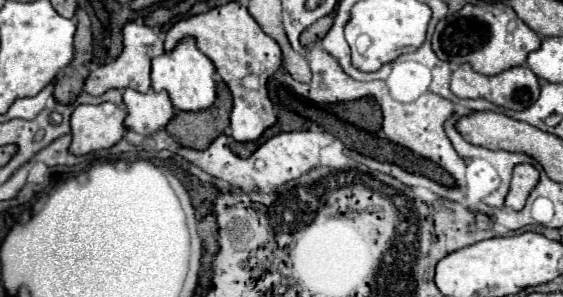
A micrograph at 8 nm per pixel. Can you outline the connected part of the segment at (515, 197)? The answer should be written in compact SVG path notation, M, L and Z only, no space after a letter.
M516 164L514 172L512 172L510 192L504 200L504 204L512 210L524 208L524 202L536 184L538 184L538 170L530 164Z

